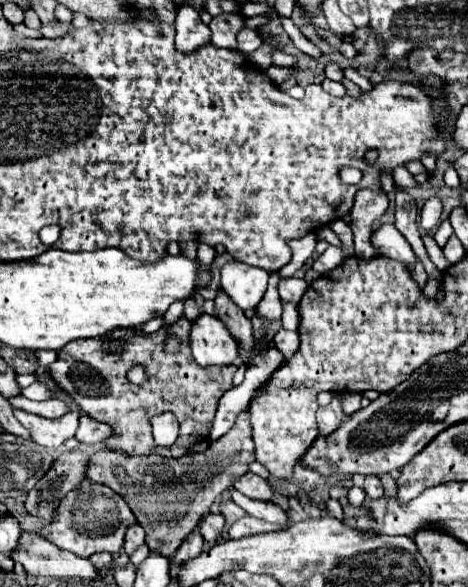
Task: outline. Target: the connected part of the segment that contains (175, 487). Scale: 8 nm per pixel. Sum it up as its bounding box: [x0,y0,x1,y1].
[86,411,254,559]

